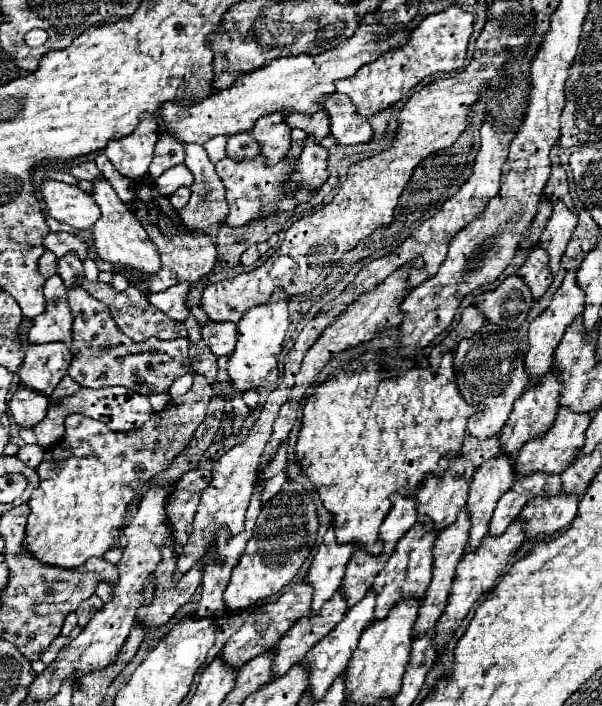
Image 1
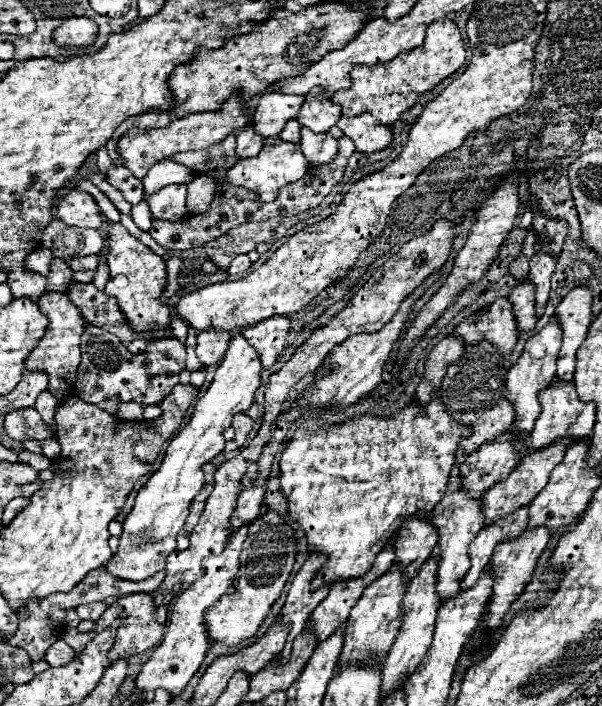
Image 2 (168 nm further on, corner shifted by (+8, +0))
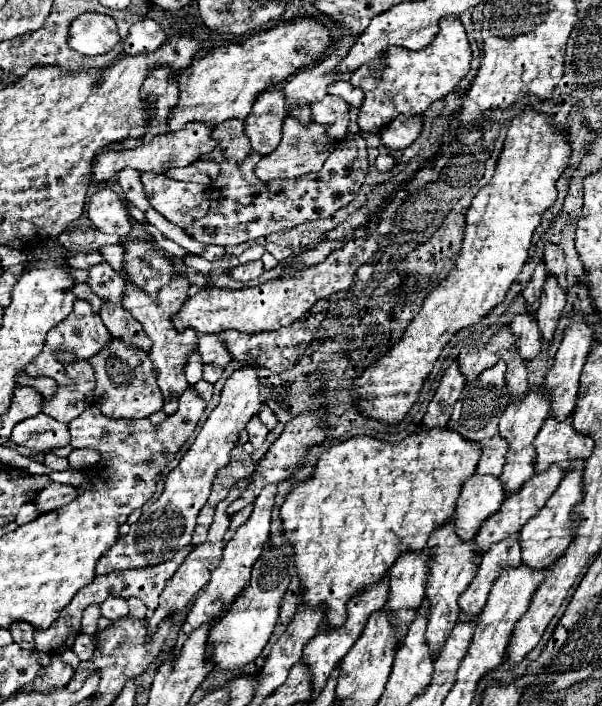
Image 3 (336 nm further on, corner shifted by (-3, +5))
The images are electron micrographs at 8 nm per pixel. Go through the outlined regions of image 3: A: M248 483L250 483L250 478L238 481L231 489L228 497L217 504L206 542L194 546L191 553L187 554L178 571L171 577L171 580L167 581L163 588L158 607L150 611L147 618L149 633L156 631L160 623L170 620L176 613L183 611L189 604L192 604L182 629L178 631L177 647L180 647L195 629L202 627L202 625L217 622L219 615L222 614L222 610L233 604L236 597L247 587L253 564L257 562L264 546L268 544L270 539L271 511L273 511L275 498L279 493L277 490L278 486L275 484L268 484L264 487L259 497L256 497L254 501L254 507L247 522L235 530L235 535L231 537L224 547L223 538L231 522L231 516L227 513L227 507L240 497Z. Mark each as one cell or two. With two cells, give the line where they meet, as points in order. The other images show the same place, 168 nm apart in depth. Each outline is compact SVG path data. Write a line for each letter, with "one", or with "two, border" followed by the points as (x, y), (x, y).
A: two, border (224, 547), (220, 561), (210, 568), (209, 579), (192, 603)

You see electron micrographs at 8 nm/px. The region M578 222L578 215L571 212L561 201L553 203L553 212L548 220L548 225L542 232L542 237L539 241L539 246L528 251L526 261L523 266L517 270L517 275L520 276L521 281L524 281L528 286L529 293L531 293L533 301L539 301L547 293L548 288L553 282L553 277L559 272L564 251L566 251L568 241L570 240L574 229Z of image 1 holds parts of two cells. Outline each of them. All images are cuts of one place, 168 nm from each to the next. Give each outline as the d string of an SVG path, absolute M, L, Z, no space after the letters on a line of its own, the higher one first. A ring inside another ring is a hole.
M563 202L553 203L553 212L539 241L539 246L548 253L548 266L553 276L559 272L562 256L577 222L578 215L571 212Z
M534 246L530 249L523 266L517 270L517 275L528 286L534 302L543 298L554 277L549 270L548 253L545 253L544 248Z

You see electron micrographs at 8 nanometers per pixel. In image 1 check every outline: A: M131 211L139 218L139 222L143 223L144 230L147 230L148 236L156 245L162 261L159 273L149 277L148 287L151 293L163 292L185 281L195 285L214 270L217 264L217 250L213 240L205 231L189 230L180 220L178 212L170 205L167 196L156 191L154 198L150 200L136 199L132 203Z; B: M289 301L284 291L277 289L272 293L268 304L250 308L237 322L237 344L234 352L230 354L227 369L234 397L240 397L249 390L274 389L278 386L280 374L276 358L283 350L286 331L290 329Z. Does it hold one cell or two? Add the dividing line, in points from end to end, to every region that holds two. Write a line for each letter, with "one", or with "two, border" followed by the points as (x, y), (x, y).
A: one
B: one

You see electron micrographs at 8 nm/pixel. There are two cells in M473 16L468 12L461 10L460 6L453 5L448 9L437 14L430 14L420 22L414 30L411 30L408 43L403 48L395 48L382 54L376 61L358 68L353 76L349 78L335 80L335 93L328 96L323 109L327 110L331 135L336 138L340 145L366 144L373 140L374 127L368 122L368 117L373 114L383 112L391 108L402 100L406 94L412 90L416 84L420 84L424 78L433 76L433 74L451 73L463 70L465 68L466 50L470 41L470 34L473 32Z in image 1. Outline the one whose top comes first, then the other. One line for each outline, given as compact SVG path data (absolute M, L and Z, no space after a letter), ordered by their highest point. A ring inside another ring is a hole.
M453 5L437 14L434 13L426 16L424 20L418 24L417 28L411 30L408 43L406 43L403 48L389 50L389 52L382 54L376 61L372 61L370 64L364 64L364 66L358 68L353 76L335 80L335 92L349 96L352 103L357 106L359 114L365 117L373 116L373 114L391 108L396 102L402 100L416 84L420 84L424 78L438 74L438 72L453 74L465 68L466 50L468 48L468 42L470 41L470 34L473 32L472 22L472 14L464 12L464 10L461 10L460 6L457 5Z
M335 92L328 96L323 109L329 116L331 135L340 145L366 144L373 140L374 127L368 117L359 114L349 96Z

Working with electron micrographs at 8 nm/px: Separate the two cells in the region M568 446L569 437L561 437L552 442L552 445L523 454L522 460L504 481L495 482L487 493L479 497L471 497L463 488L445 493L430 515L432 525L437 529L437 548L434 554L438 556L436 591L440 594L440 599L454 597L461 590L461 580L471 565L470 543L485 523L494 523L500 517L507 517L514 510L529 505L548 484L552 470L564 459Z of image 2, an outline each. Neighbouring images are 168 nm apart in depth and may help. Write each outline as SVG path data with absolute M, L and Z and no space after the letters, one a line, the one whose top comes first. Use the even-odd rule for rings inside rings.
M561 437L552 442L552 445L523 454L522 460L512 469L512 473L504 478L504 481L495 482L487 493L483 493L485 523L494 523L500 517L507 517L507 514L511 514L514 510L529 505L548 484L552 470L564 459L568 446L570 446L569 437Z
M463 488L445 493L442 500L436 504L430 519L433 527L437 529L437 548L434 553L438 556L436 591L443 600L456 596L461 590L462 578L470 569L470 543L485 525L483 495L471 497Z

